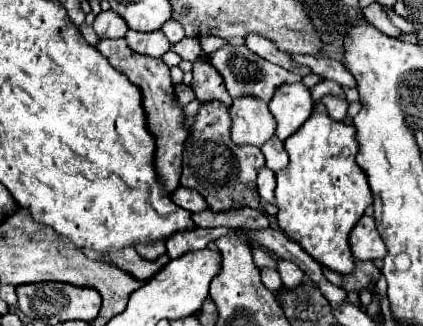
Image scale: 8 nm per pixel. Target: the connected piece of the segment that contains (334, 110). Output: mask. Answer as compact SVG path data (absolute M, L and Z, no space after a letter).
M327 94L327 96L323 96L321 98L321 102L325 104L325 108L327 108L327 114L333 118L333 120L343 120L345 118L345 114L347 114L347 102L345 100L341 100L341 98L337 98L337 96L331 96L331 94Z

